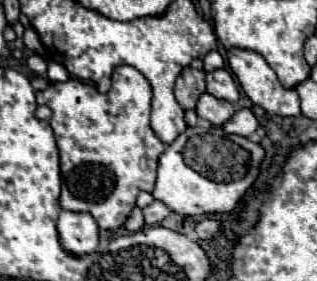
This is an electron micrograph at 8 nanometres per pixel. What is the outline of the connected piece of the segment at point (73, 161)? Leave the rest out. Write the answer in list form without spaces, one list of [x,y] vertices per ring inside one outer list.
[[[120,65],[112,73],[112,85],[106,93],[100,93],[96,85],[68,79],[64,83],[50,83],[48,89],[36,91],[36,103],[48,105],[52,111],[50,127],[54,131],[60,149],[60,169],[62,169],[62,195],[60,205],[68,211],[90,213],[100,229],[118,229],[128,219],[128,213],[136,205],[140,191],[152,191],[156,183],[158,157],[164,153],[166,145],[154,135],[150,127],[150,101],[152,87],[148,79],[134,67]]]

